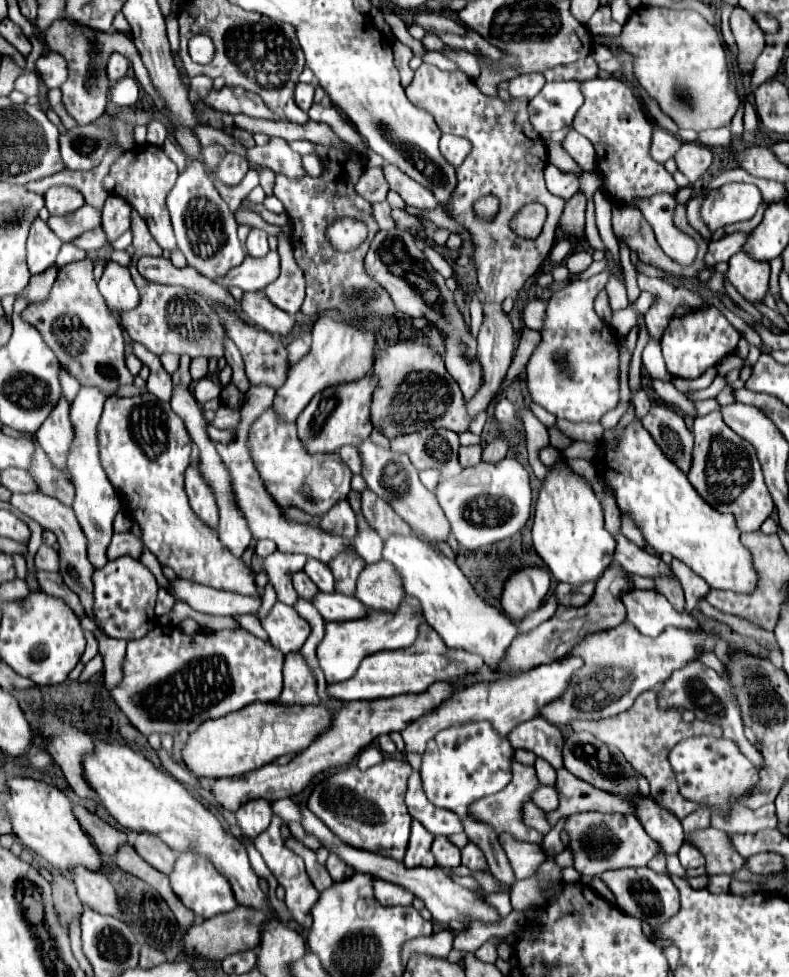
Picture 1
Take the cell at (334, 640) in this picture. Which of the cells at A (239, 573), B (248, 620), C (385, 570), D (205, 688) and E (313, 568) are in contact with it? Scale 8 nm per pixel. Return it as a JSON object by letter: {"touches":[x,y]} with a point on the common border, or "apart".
{"A":"apart","B":"apart","C":{"touches":[389,611]},"D":"apart","E":"apart"}

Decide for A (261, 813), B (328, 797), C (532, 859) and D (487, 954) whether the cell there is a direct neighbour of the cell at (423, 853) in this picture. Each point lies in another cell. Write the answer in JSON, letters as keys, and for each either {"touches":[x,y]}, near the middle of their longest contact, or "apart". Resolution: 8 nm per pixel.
{"A":"apart","B":{"touches":[408,839]},"C":"apart","D":"apart"}

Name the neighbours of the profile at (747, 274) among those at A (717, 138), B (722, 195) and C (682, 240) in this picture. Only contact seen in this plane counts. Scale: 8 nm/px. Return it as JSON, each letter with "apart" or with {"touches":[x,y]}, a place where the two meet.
{"A":"apart","B":"apart","C":"apart"}

